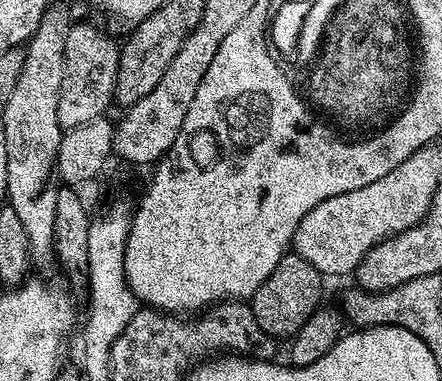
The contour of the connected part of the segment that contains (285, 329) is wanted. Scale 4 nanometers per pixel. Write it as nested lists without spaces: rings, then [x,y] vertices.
[[[289,252],[283,260],[270,272],[270,276],[257,288],[256,293],[250,299],[250,305],[254,316],[267,334],[277,340],[291,339],[310,320],[315,310],[321,309],[320,297],[324,294],[325,275],[320,273],[310,260],[306,260],[301,254]]]

